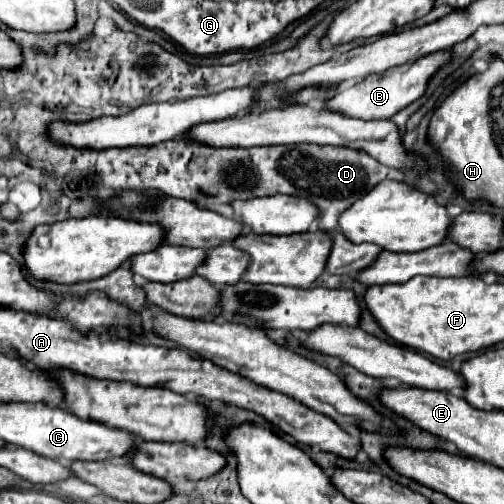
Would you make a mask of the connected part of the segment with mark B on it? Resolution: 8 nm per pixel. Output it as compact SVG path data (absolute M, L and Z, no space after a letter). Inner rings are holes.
M434 52L428 56L422 56L416 62L408 62L396 68L390 68L388 72L380 74L380 76L368 76L356 84L344 86L340 88L332 98L324 100L324 110L330 112L338 112L346 118L358 118L358 120L384 120L394 116L398 110L402 110L404 106L408 106L410 102L414 102L416 98L420 98L426 90L426 82L428 78L444 64L448 62L448 52Z

